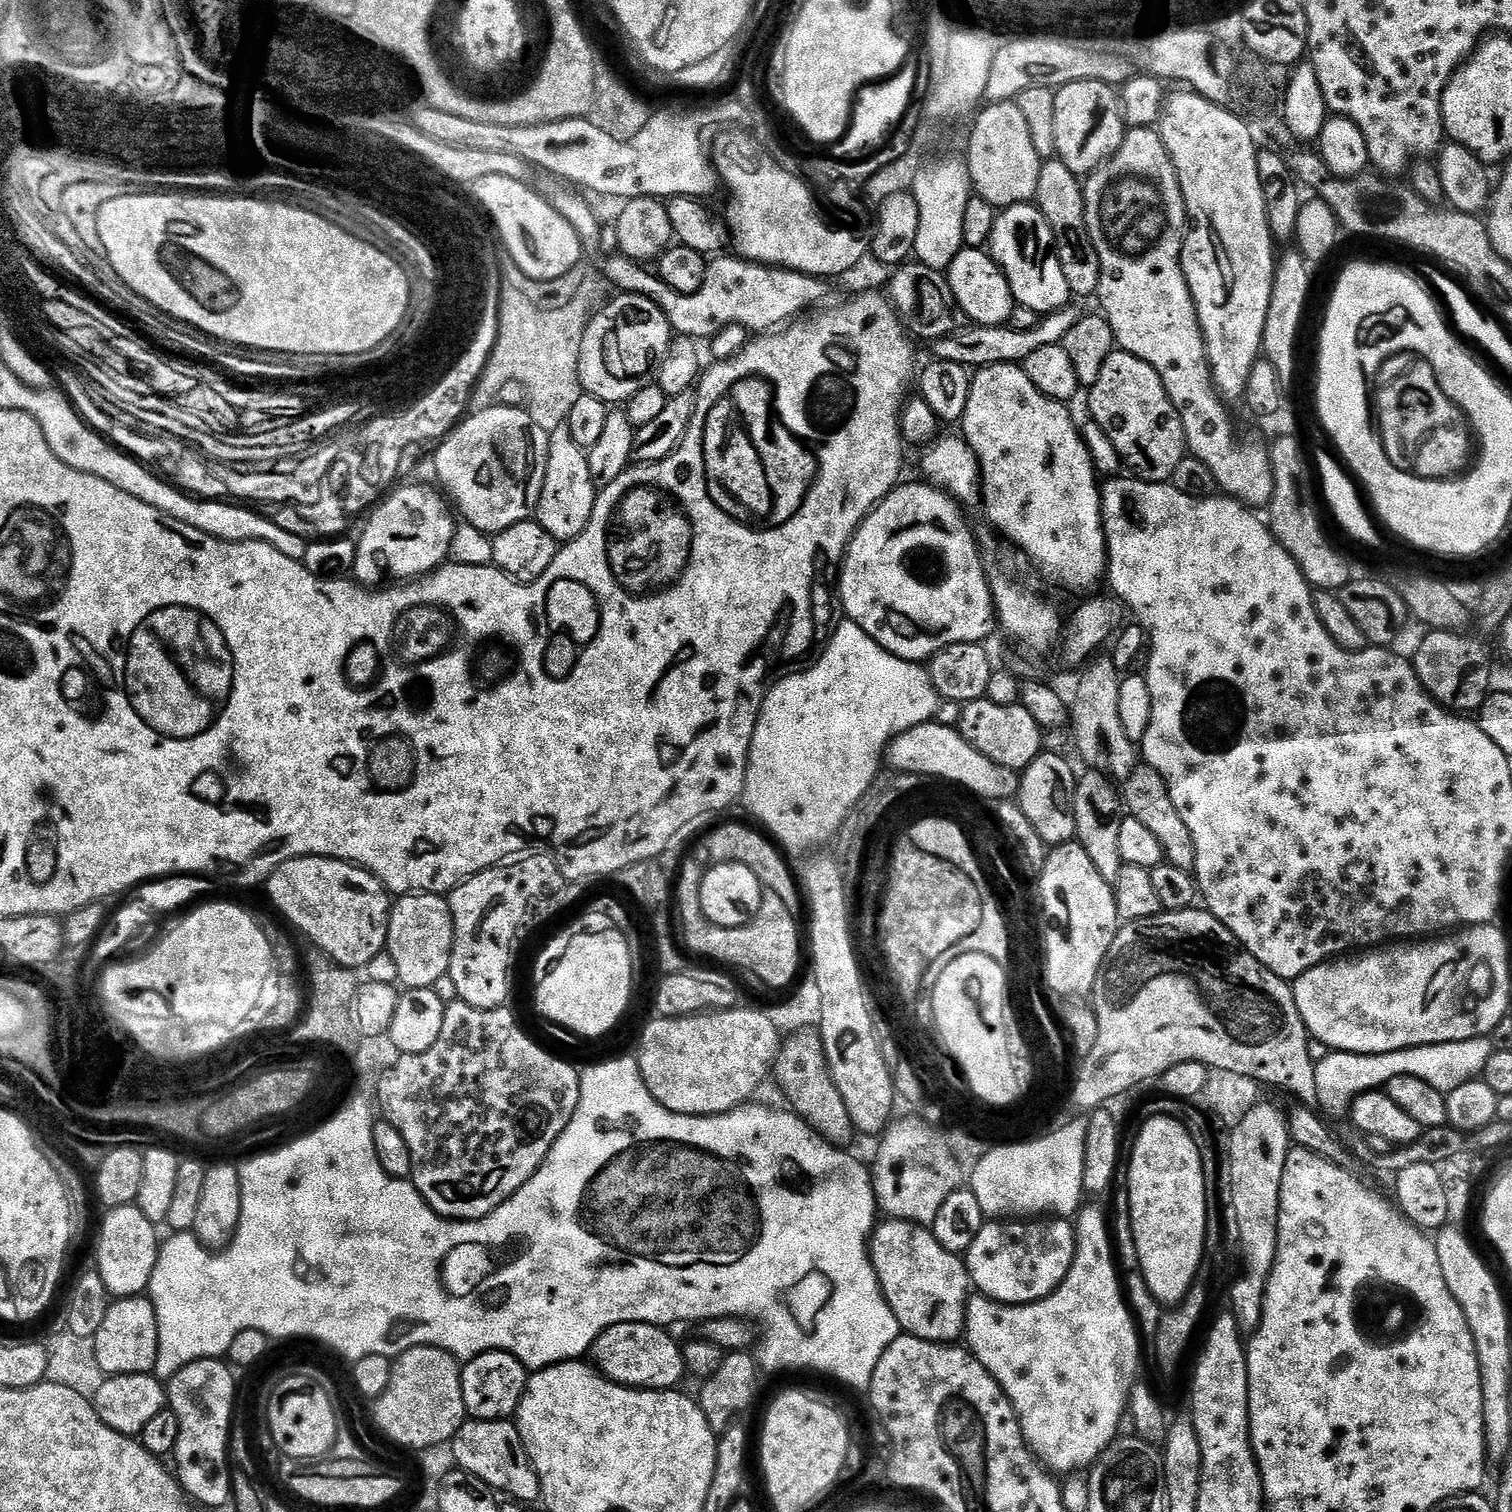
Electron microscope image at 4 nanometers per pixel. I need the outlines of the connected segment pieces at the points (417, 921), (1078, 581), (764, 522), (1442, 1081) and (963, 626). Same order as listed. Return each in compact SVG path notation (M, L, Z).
M422 892L419 894L404 894L400 900L391 905L388 914L388 943L386 951L390 958L394 958L398 966L398 981L405 989L410 988L436 988L439 980L447 977L450 958L452 957L452 943L454 942L454 922L452 911L447 899L435 892Z
M991 364L972 377L962 435L980 463L982 505L988 520L1013 540L1050 579L1066 588L1092 588L1103 581L1108 567L1104 543L1104 517L1100 515L1100 489L1092 456L1059 400L1052 400L1030 382L1020 364Z
M734 418L729 428L724 430L726 439L722 439L720 450L708 450L708 446L703 446L708 488L722 490L722 492L711 494L711 498L726 515L749 527L767 530L785 524L792 518L804 503L805 496L800 492L779 492L779 494L768 492L758 458L754 450L748 448L748 442L744 440L747 432L749 431L745 428L743 421Z
M1488 1036L1470 1038L1462 1042L1442 1042L1427 1044L1417 1048L1403 1048L1386 1054L1358 1054L1357 1052L1329 1051L1315 1061L1314 1082L1318 1086L1318 1105L1332 1116L1340 1116L1349 1111L1352 1101L1363 1092L1383 1089L1390 1078L1410 1074L1410 1078L1422 1078L1430 1082L1434 1090L1449 1094L1464 1083L1475 1081L1483 1073L1486 1062L1491 1058L1493 1048Z
M904 482L893 488L868 513L868 517L856 529L851 542L848 544L848 551L842 557L844 569L840 572L840 596L838 592L838 600L839 603L840 600L844 603L843 615L858 626L862 626L862 630L866 630L866 634L870 634L870 638L874 638L874 642L878 642L890 654L894 654L903 660L928 662L931 661L933 656L937 656L943 648L949 648L955 644L979 644L987 641L987 636L992 632L992 624L994 628L994 605L992 603L992 587L988 584L985 561L980 561L980 548L976 545L971 530L968 529L963 516L960 514L961 507L946 492L926 482L919 483L907 484L907 482Z

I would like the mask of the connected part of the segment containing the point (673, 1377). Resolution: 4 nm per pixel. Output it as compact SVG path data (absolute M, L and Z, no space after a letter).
M622 1322L610 1326L592 1343L590 1360L593 1365L615 1384L645 1390L672 1390L686 1376L683 1347L671 1336L671 1331L658 1324Z

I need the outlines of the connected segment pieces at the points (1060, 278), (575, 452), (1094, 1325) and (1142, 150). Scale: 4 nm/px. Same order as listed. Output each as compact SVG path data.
M1035 203L1016 204L997 215L990 241L990 255L1004 271L1016 304L1047 314L1057 312L1069 303L1068 283L1058 262L1054 234Z
M567 423L548 433L546 482L542 482L542 494L534 513L538 523L558 542L576 540L590 522L597 491L590 474L587 451L578 446L578 442L574 442Z
M1087 1208L1074 1220L1074 1262L1066 1278L1045 1300L1035 1300L1033 1304L1000 1304L989 1296L972 1294L964 1310L964 1336L968 1351L982 1362L982 1366L986 1366L986 1370L990 1370L998 1386L1010 1398L1020 1416L1022 1434L1028 1447L1056 1474L1087 1469L1117 1439L1121 1431L1120 1419L1126 1416L1130 1391L1130 1380L1124 1375L1128 1368L1136 1368L1140 1364L1142 1336L1122 1291L1121 1277L1116 1277L1117 1261L1114 1259L1109 1221L1104 1221L1098 1209Z
M1155 127L1133 128L1125 131L1122 146L1118 146L1116 153L1106 163L1098 166L1086 177L1083 181L1083 186L1084 205L1086 206L1086 230L1090 234L1090 242L1094 242L1094 250L1098 250L1098 262L1100 263L1098 301L1100 300L1101 309L1099 308L1099 311L1114 330L1119 351L1134 354L1134 358L1142 358L1142 362L1150 362L1150 366L1154 366L1154 370L1158 370L1158 374L1166 386L1166 394L1170 394L1170 402L1174 402L1174 406L1182 418L1184 443L1187 451L1202 462L1206 462L1206 466L1210 466L1210 474L1214 474L1214 478L1220 487L1220 492L1231 496L1233 500L1238 500L1240 503L1248 505L1253 510L1260 510L1263 504L1264 507L1271 505L1272 495L1274 494L1274 474L1272 473L1272 457L1269 449L1267 447L1259 448L1256 444L1239 444L1236 441L1236 436L1232 433L1232 420L1228 417L1227 410L1224 409L1226 407L1225 401L1218 395L1216 385L1212 379L1212 365L1208 363L1208 351L1204 345L1200 319L1196 313L1194 298L1190 294L1190 286L1186 282L1184 271L1182 270L1182 262L1180 261L1182 250L1184 249L1184 238L1190 227L1188 211L1184 205L1184 195L1180 189L1178 174L1174 170L1174 162L1162 142L1159 131Z

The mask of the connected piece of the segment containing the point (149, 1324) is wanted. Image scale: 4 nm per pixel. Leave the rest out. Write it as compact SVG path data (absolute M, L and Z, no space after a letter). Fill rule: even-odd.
M147 1295L116 1298L109 1303L106 1319L102 1321L102 1326L98 1326L98 1334L94 1338L94 1357L97 1360L97 1369L101 1373L104 1371L105 1377L155 1373L158 1358L158 1318Z

